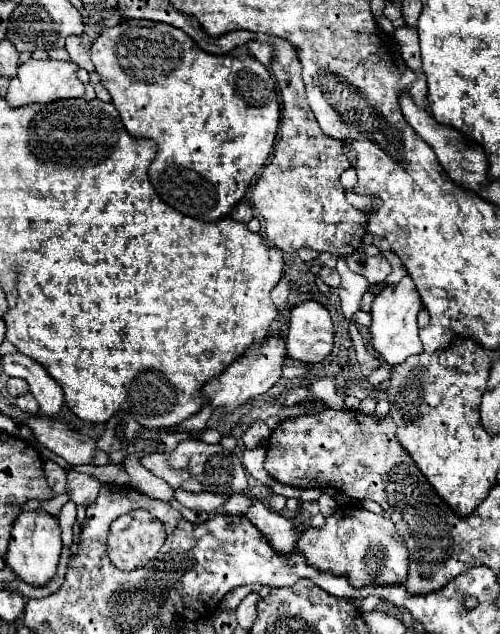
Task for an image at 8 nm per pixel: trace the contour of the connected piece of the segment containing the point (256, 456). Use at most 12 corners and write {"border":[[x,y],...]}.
{"border":[[245,449],[243,467],[261,485],[273,479],[263,471],[265,449]]}

